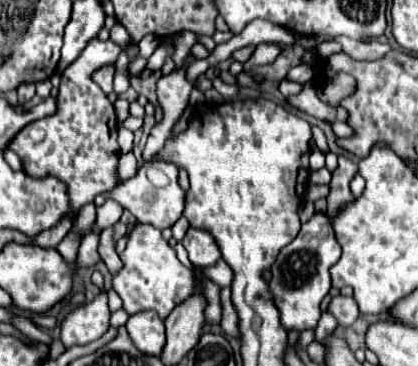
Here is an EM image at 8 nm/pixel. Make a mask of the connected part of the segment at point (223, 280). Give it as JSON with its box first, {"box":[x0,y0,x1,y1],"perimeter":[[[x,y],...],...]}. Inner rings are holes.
{"box":[202,258,233,288],"perimeter":[[[222,258],[215,266],[204,268],[202,272],[206,277],[212,278],[212,281],[216,282],[221,288],[230,286],[232,283],[233,272]]]}

